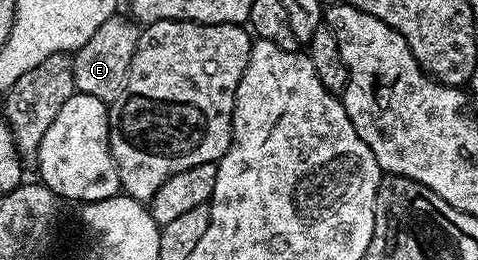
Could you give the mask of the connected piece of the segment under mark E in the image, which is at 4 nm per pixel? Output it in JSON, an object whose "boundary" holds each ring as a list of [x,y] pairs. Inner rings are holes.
{"boundary":[[[114,16],[107,20],[107,24],[102,24],[72,55],[73,59],[73,84],[78,94],[95,96],[103,100],[106,104],[112,104],[121,94],[125,86],[125,77],[129,75],[131,60],[137,51],[137,45],[141,39],[141,30],[136,21],[128,17]]]}

